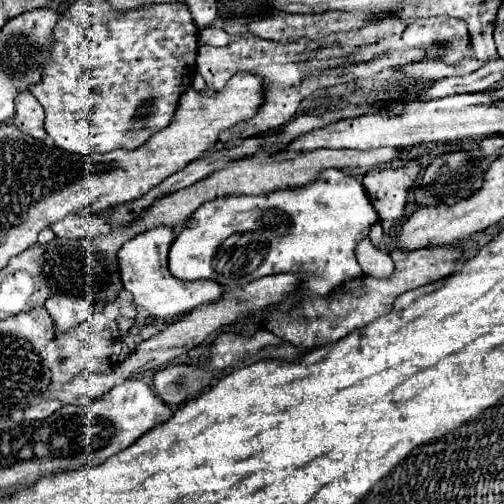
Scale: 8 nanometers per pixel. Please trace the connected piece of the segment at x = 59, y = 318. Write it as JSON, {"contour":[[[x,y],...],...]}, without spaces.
{"contour":[[[51,296],[45,308],[53,318],[57,336],[61,332],[69,332],[71,328],[77,328],[79,324],[83,324],[93,316],[91,304],[77,296]]]}

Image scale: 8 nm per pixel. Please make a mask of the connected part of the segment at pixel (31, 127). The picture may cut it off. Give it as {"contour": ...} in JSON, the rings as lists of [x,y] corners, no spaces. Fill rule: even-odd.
{"contour":[[[23,92],[15,104],[13,122],[17,122],[17,128],[37,140],[43,140],[47,134],[43,128],[43,120],[45,120],[43,106],[29,92]]]}

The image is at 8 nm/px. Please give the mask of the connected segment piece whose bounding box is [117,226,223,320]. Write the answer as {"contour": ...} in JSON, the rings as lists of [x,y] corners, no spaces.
{"contour":[[[151,228],[123,244],[119,250],[119,272],[125,290],[133,294],[133,302],[143,306],[153,318],[157,320],[169,320],[169,318],[179,318],[191,312],[199,304],[209,304],[219,298],[223,298],[223,286],[213,280],[195,280],[195,282],[181,282],[169,274],[167,262],[163,260],[163,254],[169,252],[171,242],[175,240],[173,228]]]}

